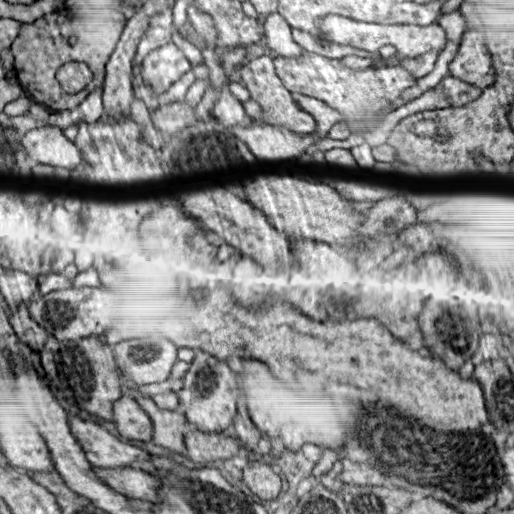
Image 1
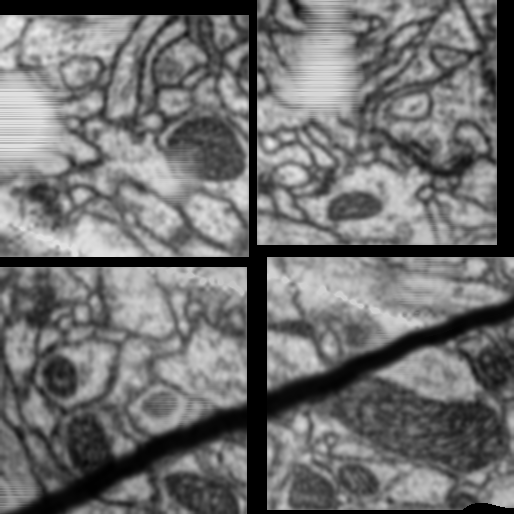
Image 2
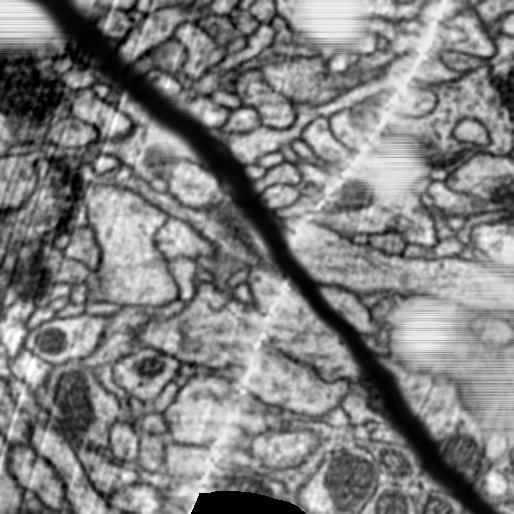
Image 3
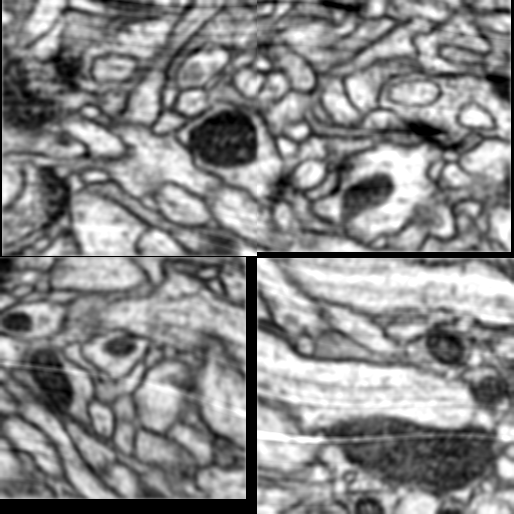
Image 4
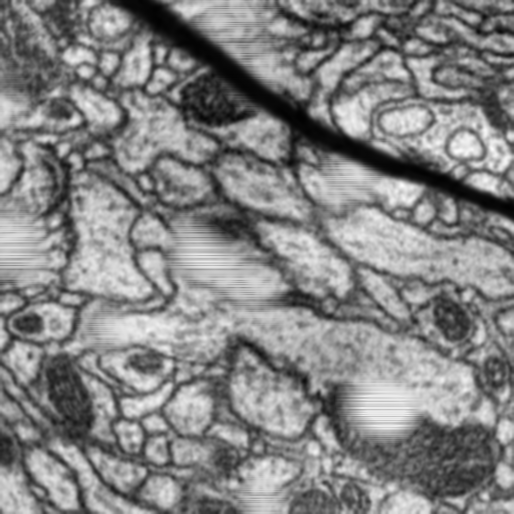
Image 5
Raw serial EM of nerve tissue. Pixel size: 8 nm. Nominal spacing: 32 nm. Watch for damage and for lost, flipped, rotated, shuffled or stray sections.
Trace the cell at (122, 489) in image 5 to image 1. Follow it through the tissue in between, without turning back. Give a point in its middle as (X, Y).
(105, 452)

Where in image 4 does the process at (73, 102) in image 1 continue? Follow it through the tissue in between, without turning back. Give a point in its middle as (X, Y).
(146, 40)

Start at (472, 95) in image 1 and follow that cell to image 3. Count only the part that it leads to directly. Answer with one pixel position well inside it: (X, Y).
(458, 61)

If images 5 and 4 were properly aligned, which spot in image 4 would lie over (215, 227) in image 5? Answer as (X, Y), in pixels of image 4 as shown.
(215, 245)

